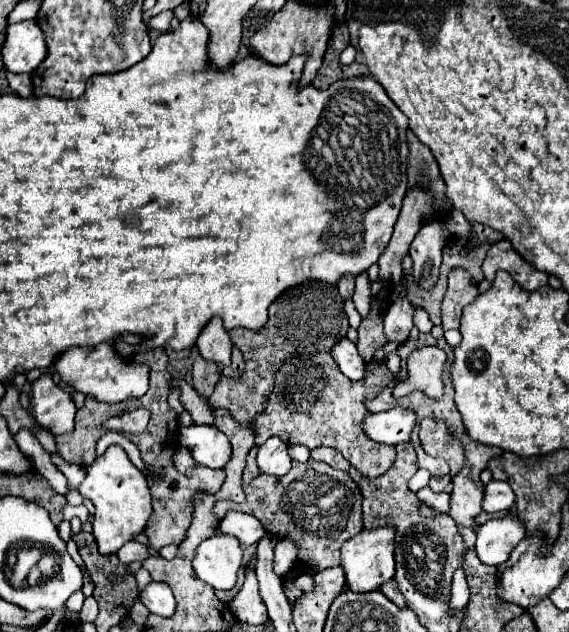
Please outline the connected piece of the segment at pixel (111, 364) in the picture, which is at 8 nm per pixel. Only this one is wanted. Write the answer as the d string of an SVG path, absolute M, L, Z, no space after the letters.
M106 343L98 347L72 347L54 361L54 369L62 377L62 381L74 391L92 395L94 399L106 403L118 403L130 397L140 397L148 389L146 367L126 363L126 359L118 357L118 353L114 353L114 349L110 349L110 345Z

